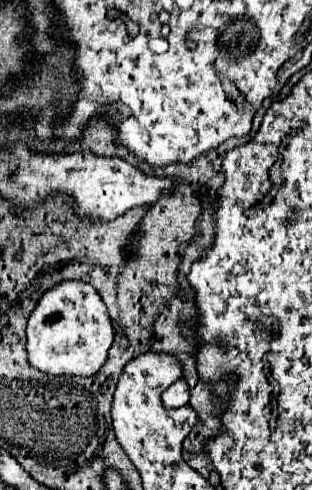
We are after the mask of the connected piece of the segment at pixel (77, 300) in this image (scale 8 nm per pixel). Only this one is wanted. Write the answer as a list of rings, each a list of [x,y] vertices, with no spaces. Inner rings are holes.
[[[63,279],[49,287],[27,323],[27,359],[29,365],[45,375],[57,377],[93,377],[107,361],[115,329],[105,303],[93,285],[77,279]]]

